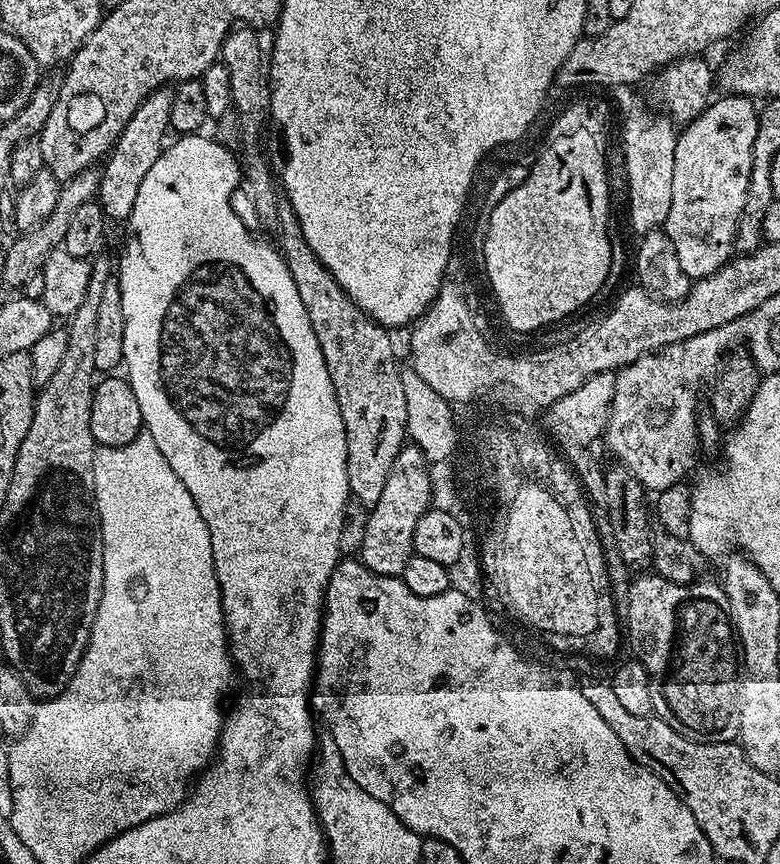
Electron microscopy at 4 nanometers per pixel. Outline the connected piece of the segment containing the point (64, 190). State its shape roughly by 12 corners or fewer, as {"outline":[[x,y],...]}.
{"outline":[[87,168],[63,181],[50,216],[6,250],[4,280],[20,288],[61,247],[70,218],[100,190]]}

